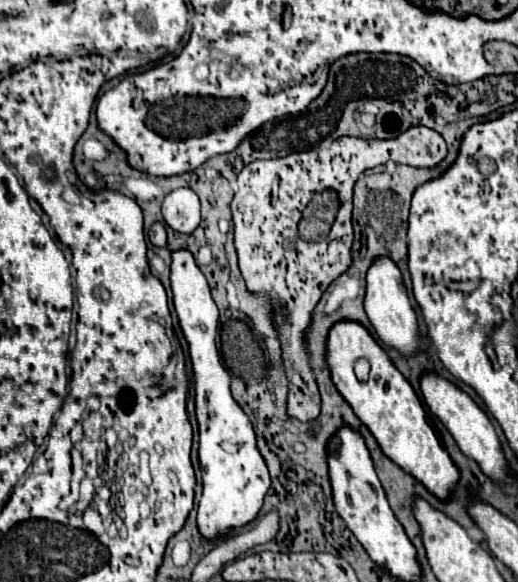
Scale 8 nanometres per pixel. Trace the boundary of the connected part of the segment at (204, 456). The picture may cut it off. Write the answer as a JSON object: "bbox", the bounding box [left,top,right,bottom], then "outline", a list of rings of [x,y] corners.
{"bbox":[170,250,270,542],"outline":[[[174,250],[170,264],[172,300],[180,320],[180,328],[188,340],[190,360],[194,370],[196,418],[198,418],[198,459],[202,470],[204,492],[198,502],[198,530],[214,542],[228,530],[250,524],[262,510],[264,496],[270,488],[268,466],[256,446],[256,434],[250,418],[232,398],[230,374],[222,366],[216,350],[218,308],[210,296],[206,276],[196,266],[190,250]]]}

